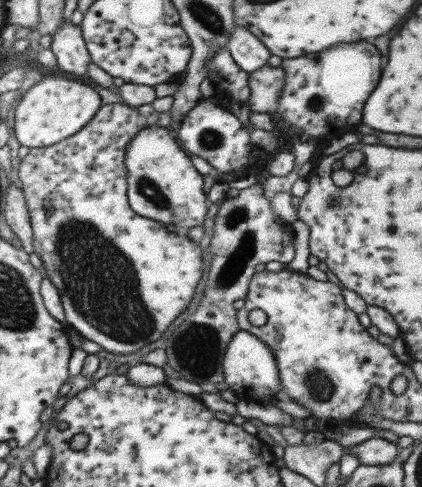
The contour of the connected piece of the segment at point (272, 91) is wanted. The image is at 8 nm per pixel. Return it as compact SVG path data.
M269 64L247 74L247 84L251 92L248 103L252 111L272 114L276 112L280 92L285 86L285 76L285 69Z

